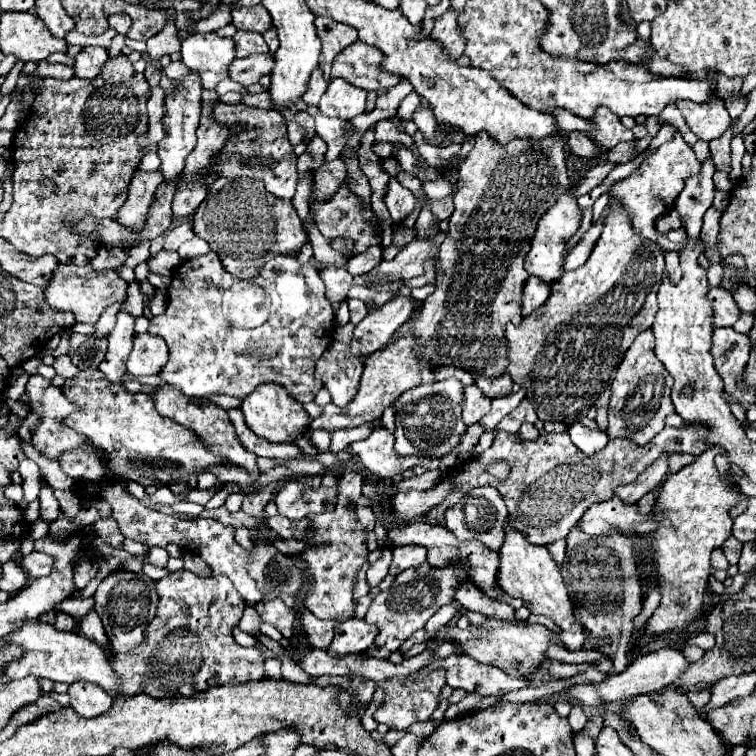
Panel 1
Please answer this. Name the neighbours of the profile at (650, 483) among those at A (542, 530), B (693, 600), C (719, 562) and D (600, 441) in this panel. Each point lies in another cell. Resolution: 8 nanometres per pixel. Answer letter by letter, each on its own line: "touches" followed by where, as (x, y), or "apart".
A: touches (639, 474)
B: touches (662, 481)
C: apart
D: apart

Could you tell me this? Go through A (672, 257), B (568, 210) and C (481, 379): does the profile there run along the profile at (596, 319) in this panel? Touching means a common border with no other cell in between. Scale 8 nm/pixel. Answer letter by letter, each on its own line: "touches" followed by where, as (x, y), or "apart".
A: touches (663, 259)
B: touches (558, 279)
C: touches (510, 376)

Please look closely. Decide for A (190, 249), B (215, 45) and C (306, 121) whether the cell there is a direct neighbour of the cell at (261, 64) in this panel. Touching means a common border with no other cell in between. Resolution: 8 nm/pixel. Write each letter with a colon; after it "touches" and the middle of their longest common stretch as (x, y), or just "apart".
A: apart
B: touches (229, 66)
C: apart

